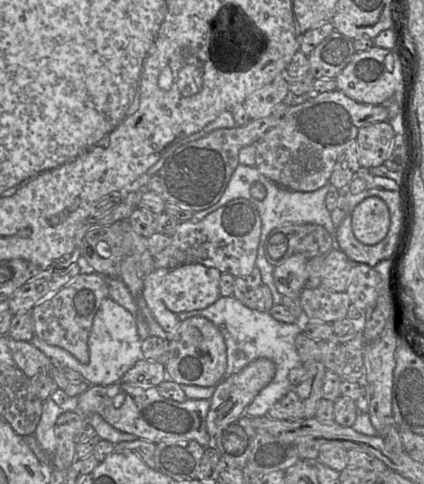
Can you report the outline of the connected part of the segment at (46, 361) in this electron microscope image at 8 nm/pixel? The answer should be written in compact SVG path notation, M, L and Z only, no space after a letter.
M8 336L8 344L16 367L29 378L49 374L50 358L30 341L18 341Z

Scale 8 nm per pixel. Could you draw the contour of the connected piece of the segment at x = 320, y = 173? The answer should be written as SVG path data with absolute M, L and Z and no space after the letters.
M336 89L334 91L329 91L325 93L321 93L317 97L305 101L302 104L298 104L296 106L289 106L281 120L271 129L263 134L263 136L255 143L256 147L256 163L255 167L257 170L265 176L270 181L277 184L279 187L284 188L290 191L296 192L313 192L327 183L329 183L329 179L331 177L334 165L339 157L339 155L350 145L352 141L356 141L357 144L357 152L358 152L358 161L362 168L372 168L379 165L382 165L386 159L390 156L390 151L393 143L393 139L395 137L395 130L390 122L383 122L388 121L388 109L382 105L372 105L372 104L365 104L359 103L355 100L346 96L343 92Z

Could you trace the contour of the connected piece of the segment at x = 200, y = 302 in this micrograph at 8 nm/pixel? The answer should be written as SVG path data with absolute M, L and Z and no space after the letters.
M180 265L166 275L163 303L173 313L205 309L220 297L220 276L213 267Z

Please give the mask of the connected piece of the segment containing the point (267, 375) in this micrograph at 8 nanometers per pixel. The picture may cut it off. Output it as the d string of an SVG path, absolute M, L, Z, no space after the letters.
M258 358L253 360L252 362L250 362L247 366L245 366L241 371L239 371L236 374L233 374L231 376L229 376L228 378L222 379L215 387L215 391L212 395L212 397L210 398L210 408L209 411L207 413L206 416L206 430L208 435L211 438L211 446L212 446L212 439L215 438L215 435L220 432L224 427L226 427L228 424L232 423L233 421L237 420L238 418L240 418L240 416L242 416L243 414L245 414L245 409L247 408L247 406L253 401L253 399L256 397L256 395L265 387L267 386L273 379L274 375L275 375L275 364L267 359L267 358Z

